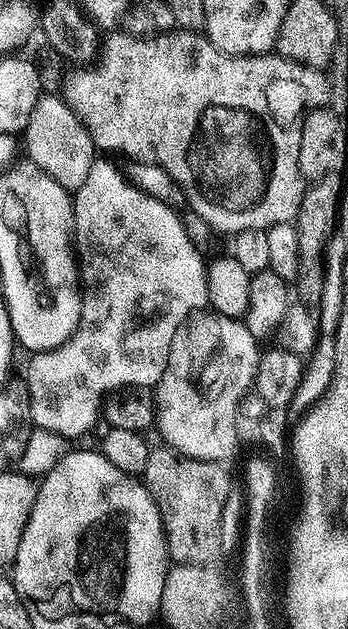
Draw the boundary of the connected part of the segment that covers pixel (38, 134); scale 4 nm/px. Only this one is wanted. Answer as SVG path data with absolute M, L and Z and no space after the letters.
M43 94L36 102L36 110L32 110L32 118L28 118L24 129L24 152L30 162L67 190L76 190L82 185L96 159L96 149L88 130L58 94Z

